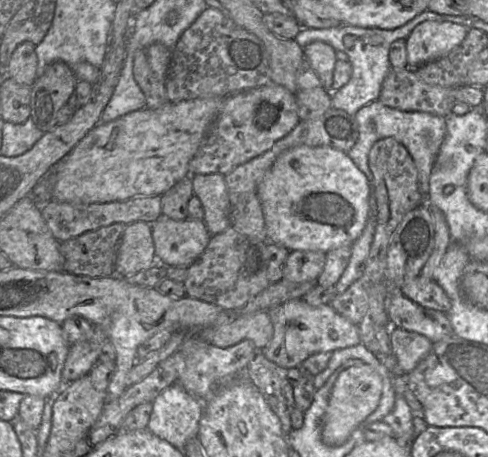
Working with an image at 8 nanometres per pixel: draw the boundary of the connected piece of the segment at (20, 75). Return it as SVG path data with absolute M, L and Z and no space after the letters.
M28 41L23 42L13 51L6 67L6 75L19 84L32 86L36 79L37 66L35 45Z

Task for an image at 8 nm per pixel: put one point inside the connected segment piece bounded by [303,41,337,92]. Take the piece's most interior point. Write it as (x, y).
(321, 56)

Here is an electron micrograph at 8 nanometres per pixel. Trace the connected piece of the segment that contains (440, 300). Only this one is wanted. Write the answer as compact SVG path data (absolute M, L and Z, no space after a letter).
M418 275L407 280L400 288L400 292L420 306L442 313L447 313L451 303L444 290L434 279Z

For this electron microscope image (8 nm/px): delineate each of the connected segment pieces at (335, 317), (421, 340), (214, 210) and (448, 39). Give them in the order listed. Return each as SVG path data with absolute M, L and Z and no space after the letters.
M300 298L267 312L274 328L273 337L266 347L257 351L282 368L298 368L313 354L334 352L361 343L358 326L338 314L330 304L311 306Z
M392 327L391 347L399 370L408 375L430 352L432 343L421 334Z
M196 174L192 175L193 193L197 196L204 209L203 221L211 235L221 233L230 227L229 219L229 196L225 183L225 176L215 174Z
M425 21L406 38L407 64L417 68L449 54L465 39L470 26L449 21Z

